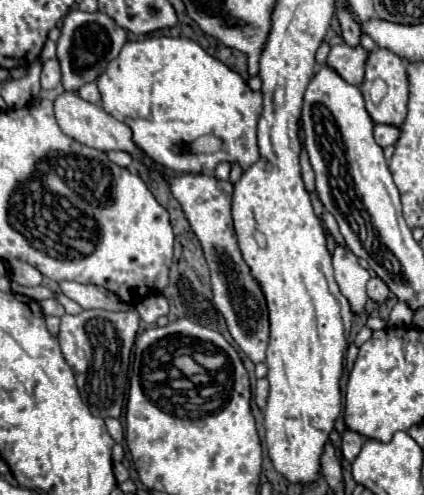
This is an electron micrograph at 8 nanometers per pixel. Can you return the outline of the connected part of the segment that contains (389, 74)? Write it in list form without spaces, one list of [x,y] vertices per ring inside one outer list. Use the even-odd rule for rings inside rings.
[[[376,48],[368,56],[364,66],[362,94],[366,100],[366,110],[374,122],[400,126],[406,118],[406,104],[408,104],[408,76],[404,62],[396,54]],[[376,78],[382,78],[388,84],[388,94],[378,104],[374,104],[368,96],[370,84]]]

